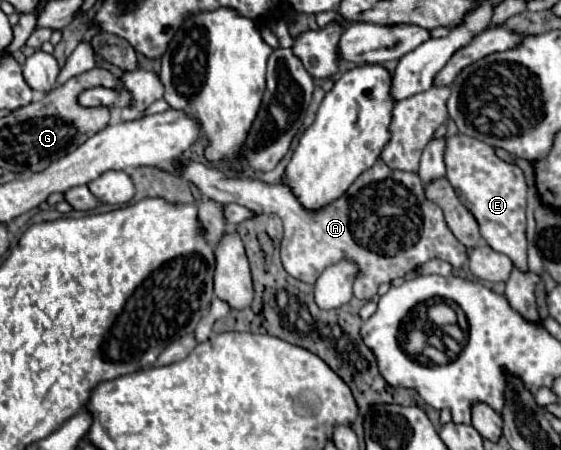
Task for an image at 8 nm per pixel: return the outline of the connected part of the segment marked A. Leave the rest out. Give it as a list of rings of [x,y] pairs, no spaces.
[[[187,159],[173,163],[171,169],[175,167],[183,167],[183,177],[193,181],[211,201],[239,203],[251,211],[277,213],[285,227],[281,263],[291,277],[309,285],[313,285],[329,265],[351,259],[359,269],[353,293],[357,299],[367,301],[377,293],[381,283],[401,279],[429,259],[443,259],[455,269],[467,261],[467,249],[445,227],[441,209],[427,199],[419,175],[393,171],[381,159],[377,159],[369,171],[361,173],[341,199],[315,213],[305,211],[287,185],[267,185],[245,177],[227,179],[217,167]]]

